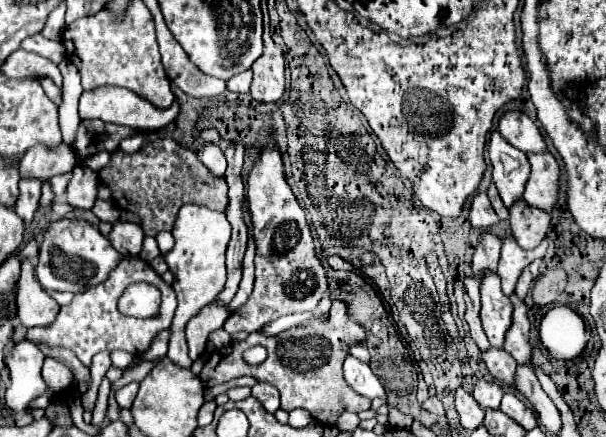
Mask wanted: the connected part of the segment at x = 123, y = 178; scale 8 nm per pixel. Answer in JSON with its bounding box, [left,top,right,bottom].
[99,139,227,237]

